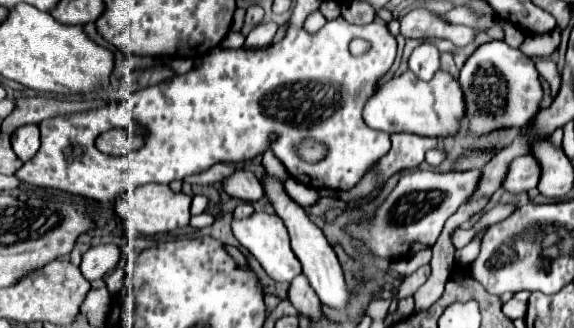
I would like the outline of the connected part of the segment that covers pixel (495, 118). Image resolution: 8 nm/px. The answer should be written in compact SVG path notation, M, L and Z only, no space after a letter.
M492 40L474 50L460 70L460 84L466 96L470 132L484 134L496 128L524 128L540 110L542 86L534 62L502 40Z

